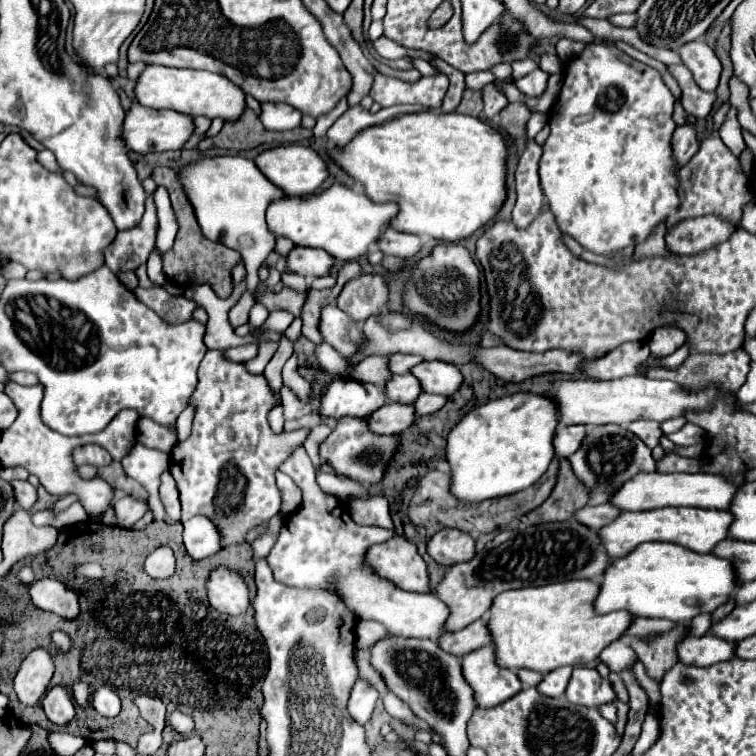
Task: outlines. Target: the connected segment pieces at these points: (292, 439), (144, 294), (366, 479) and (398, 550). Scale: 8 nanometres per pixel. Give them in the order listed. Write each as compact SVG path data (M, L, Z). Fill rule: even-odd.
M209 350L199 366L199 384L189 398L189 404L195 408L193 418L193 432L185 442L179 442L171 452L171 464L169 472L173 474L181 508L183 508L183 542L193 560L203 560L215 552L221 550L221 546L233 546L233 544L245 544L245 536L255 526L267 522L271 516L279 514L281 508L281 496L275 484L275 470L279 464L289 456L289 452L297 446L301 446L307 438L307 432L283 432L279 436L273 436L269 425L269 412L271 408L281 404L281 397L269 386L267 378L263 374L251 374L247 372L245 364L235 364L225 360L221 350ZM197 514L209 516L213 524L217 524L217 530L221 532L221 544L219 534L215 528L211 528L209 520L189 520Z
M155 286L151 290L137 288L135 296L143 300L143 304L147 304L151 310L155 310L155 314L167 324L187 322L195 310L193 300L185 300L185 296L173 296L161 286Z
M341 418L337 428L321 444L321 458L327 460L343 478L355 478L361 484L375 484L381 480L391 456L397 448L397 436L375 436L367 430L365 418Z
M393 536L385 544L371 546L367 552L369 566L383 578L409 592L429 592L427 566L417 554L415 544L403 536Z

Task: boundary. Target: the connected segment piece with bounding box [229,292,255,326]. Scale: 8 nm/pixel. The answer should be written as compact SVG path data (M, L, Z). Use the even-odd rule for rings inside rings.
M245 292L241 296L241 300L229 310L229 322L231 324L249 324L249 310L251 310L251 304L255 304L255 300L251 300L251 294Z

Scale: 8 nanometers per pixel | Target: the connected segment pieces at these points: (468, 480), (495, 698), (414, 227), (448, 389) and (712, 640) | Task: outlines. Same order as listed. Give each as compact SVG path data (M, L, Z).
M517 392L473 408L447 436L445 456L451 466L453 496L461 502L483 502L529 488L553 460L555 428L555 404L533 392Z
M491 644L469 652L461 658L463 676L473 688L477 708L495 708L521 690L521 682L513 670L495 664Z
M415 112L395 116L393 120L357 132L343 148L327 146L327 154L341 170L363 184L367 196L373 202L395 202L399 206L397 216L389 220L389 226L399 232L457 242L487 224L505 202L507 144L503 134L479 118L467 114Z
M423 360L411 368L411 374L417 376L423 392L451 396L463 382L461 372L455 364L445 364L441 360Z
M713 634L687 636L683 642L677 644L677 658L683 664L711 666L721 660L731 660L733 648L733 642L725 642Z

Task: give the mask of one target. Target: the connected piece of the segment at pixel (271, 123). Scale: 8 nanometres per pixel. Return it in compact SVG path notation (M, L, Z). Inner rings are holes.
M261 104L259 120L265 124L267 130L291 130L301 124L301 112L297 112L289 104Z

